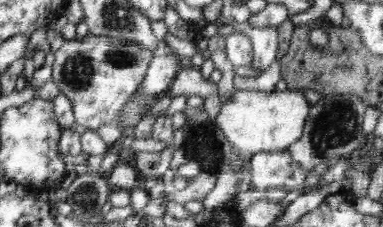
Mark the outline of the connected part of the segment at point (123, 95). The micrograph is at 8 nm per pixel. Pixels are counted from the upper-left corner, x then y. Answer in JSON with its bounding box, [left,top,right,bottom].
[51,32,155,131]

